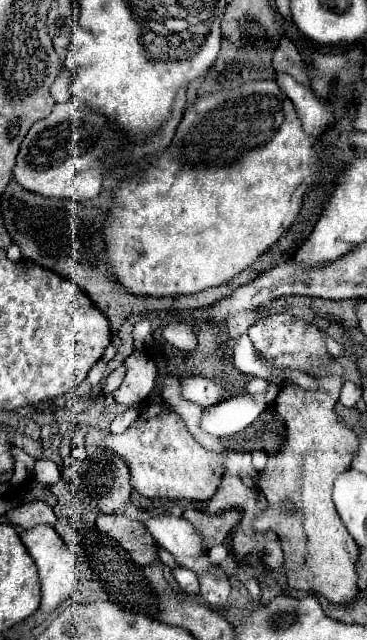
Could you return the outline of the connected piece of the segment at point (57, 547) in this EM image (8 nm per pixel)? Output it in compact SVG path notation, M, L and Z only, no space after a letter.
M36 526L34 530L24 530L22 532L22 542L28 548L28 554L32 556L34 564L38 566L40 574L40 586L42 586L42 602L40 610L42 612L54 612L68 596L74 594L78 582L82 580L82 570L80 564L72 552L72 548L56 534L54 528L50 526Z

